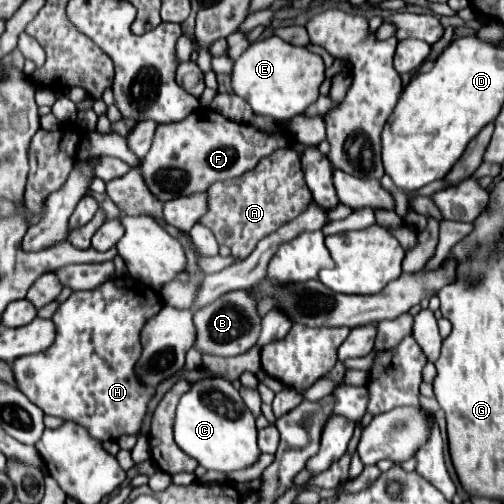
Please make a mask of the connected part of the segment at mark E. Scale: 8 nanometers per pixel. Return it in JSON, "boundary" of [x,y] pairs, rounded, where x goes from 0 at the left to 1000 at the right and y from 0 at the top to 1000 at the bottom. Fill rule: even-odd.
{"boundary":[[[536,71],[536,75],[524,75],[524,79],[496,87],[492,99],[468,119],[464,143],[460,143],[460,179],[476,194],[488,194],[508,226],[540,230],[548,242],[563,242],[563,238],[575,238],[575,234],[599,226],[619,202],[631,198],[635,167],[643,163],[643,139],[647,139],[643,119],[631,107],[615,103],[611,95],[579,91],[552,71]]]}

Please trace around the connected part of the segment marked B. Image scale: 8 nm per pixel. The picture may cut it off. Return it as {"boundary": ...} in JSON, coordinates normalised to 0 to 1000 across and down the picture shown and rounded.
{"boundary":[[[492,575],[476,579],[448,579],[448,587],[437,587],[437,595],[425,595],[421,603],[409,603],[405,611],[385,619],[385,643],[393,655],[389,690],[401,702],[425,702],[425,706],[472,706],[488,694],[496,694],[516,667],[516,623],[508,615],[508,595],[492,587]]]}

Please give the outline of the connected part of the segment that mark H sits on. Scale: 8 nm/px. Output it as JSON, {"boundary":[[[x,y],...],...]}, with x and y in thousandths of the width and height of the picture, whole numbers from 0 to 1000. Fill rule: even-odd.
{"boundary":[[[218,552],[187,575],[143,579],[139,591],[119,603],[115,619],[103,631],[111,643],[107,683],[83,702],[40,706],[28,714],[24,730],[36,754],[40,778],[48,778],[87,821],[115,825],[123,833],[147,833],[151,841],[163,841],[167,849],[175,849],[175,857],[190,873],[202,873],[202,877],[234,873],[246,861],[270,861],[294,813],[294,798],[310,782],[306,770],[286,770],[286,762],[270,754],[270,742],[266,742],[270,690],[278,706],[282,698],[278,659],[290,635],[302,631],[321,607],[325,607],[325,595],[313,575],[290,571],[278,560],[266,560],[262,552]],[[238,627],[246,627],[242,631],[246,643],[218,643],[218,639],[230,639],[230,631]]]}

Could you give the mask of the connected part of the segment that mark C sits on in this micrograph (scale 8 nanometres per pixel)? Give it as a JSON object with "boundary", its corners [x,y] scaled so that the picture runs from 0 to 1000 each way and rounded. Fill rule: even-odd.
{"boundary":[[[405,750],[357,790],[345,837],[349,881],[409,933],[464,937],[512,917],[516,889],[508,881],[508,833],[484,806],[472,774],[440,750]]]}

